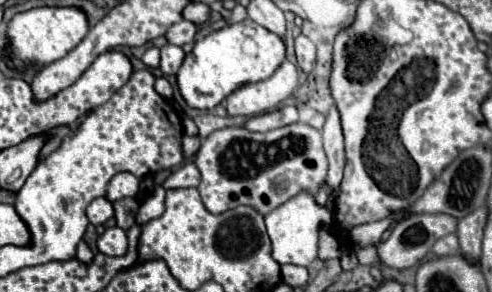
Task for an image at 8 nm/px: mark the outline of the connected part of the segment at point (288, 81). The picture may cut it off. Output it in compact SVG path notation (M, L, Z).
M285 60L271 78L257 82L257 84L245 84L239 90L235 90L231 96L227 96L225 108L229 116L255 116L275 110L285 98L293 94L293 90L299 84L297 68L289 60Z

